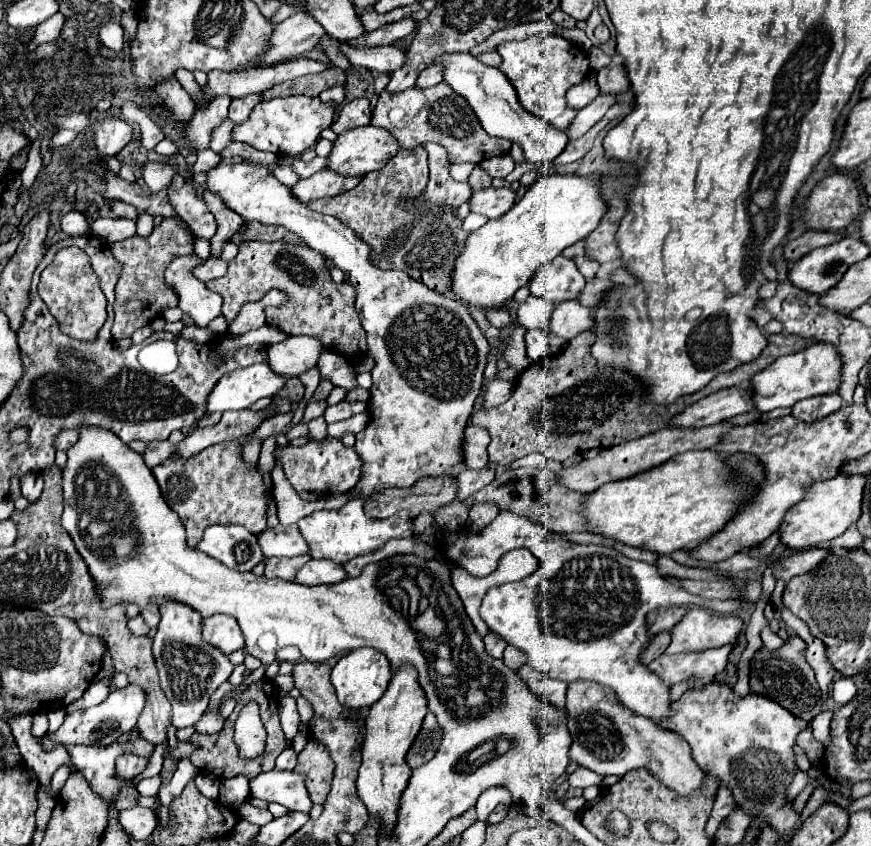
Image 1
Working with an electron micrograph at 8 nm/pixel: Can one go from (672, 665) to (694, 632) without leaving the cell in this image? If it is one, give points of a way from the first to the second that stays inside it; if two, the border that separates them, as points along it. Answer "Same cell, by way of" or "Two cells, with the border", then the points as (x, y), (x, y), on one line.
Two cells, with the border (664, 653), (668, 655), (682, 654), (683, 652), (699, 653), (704, 652), (705, 650), (717, 649), (729, 644), (735, 644)

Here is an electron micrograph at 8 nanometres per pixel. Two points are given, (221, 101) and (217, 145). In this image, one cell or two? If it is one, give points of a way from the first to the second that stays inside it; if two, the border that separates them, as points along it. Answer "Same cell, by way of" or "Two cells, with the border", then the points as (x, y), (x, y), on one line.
Two cells, with the border (209, 148), (212, 131), (214, 131), (214, 129), (226, 117), (228, 117)

